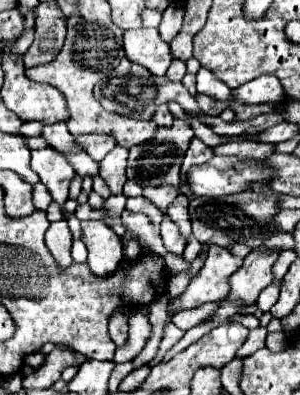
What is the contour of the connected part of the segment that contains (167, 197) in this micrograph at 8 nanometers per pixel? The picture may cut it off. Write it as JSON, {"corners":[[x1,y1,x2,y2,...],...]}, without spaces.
{"corners":[[151,186,151,188,143,188,143,196,149,198,153,204,157,204,163,212,167,212,169,202,175,200,177,190,173,190,173,186]]}

